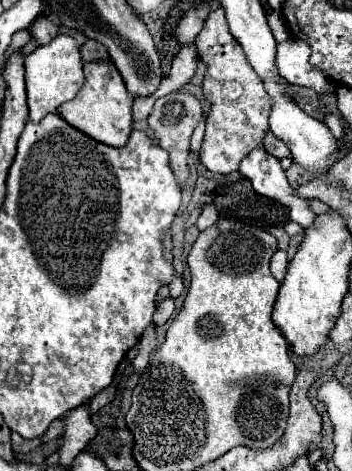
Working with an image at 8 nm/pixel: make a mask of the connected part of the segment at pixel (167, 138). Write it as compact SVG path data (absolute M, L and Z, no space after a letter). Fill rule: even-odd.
M181 91L157 99L155 107L153 107L153 113L149 115L149 127L153 129L159 145L165 151L169 151L169 155L171 155L171 169L173 169L173 175L175 175L175 179L177 179L181 189L189 181L189 139L191 139L193 129L201 121L201 117L203 117L201 103L193 95L181 93Z

